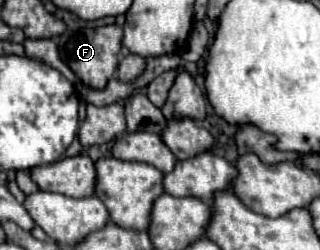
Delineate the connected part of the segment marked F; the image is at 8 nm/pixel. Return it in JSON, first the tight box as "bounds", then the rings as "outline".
{"bounds":[57,24,123,88],"outline":[[[117,24],[103,26],[103,28],[89,28],[89,30],[79,30],[71,32],[67,30],[57,38],[59,52],[63,62],[77,74],[77,78],[91,88],[105,88],[107,82],[113,78],[117,70],[117,54],[121,50],[121,38],[123,38],[123,28]]]}

